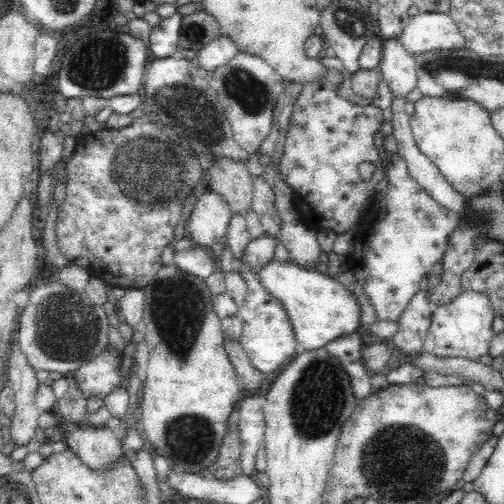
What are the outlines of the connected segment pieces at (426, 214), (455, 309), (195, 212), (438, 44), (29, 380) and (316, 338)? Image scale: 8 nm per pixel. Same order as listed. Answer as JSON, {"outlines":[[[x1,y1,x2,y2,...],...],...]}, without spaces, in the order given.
{"outlines":[[[388,153,382,163,385,167,386,180,388,181,388,186,379,194,377,197,377,202,380,204,384,204,382,208,376,208,376,212,372,214,372,220,370,220,370,228,372,228,372,236,362,236,362,238,358,238,355,240,356,246,358,248,362,248,362,252,360,252,360,256,358,258,352,258,352,262,346,262,345,264,352,264,352,268,350,269,357,284,364,288,364,292,366,296,370,299,370,302,379,317,380,321,398,321,400,319,401,314,405,311,405,308,408,306,408,303,412,300,412,297,420,290,420,281,424,276,428,276,430,274,430,270,432,270,432,266,436,264,436,262,440,262,442,258,444,258,444,252,446,252,446,246,448,246,448,236,454,232,454,228,458,226,458,217,450,212,447,208,444,208,441,204,438,204,435,200,432,200,432,197,426,193,412,177,407,170,407,162,400,156,399,153]],[[466,290,456,296,456,300,448,304,433,306,431,326,428,329,421,352,429,352,436,356,462,357,477,360,488,354,490,343,495,335,493,320,495,311,487,296,479,292]],[[206,192,195,203,187,222,187,230,194,242,210,249,214,242,219,242,226,234,232,214,222,195]],[[420,12,411,17,398,38,413,57,465,47,457,24,444,12]],[[14,340,9,348,7,358,8,380,16,393,15,412,8,419,11,427,11,442,15,447,26,446,34,439,41,411,36,406,35,396,39,386,36,370,28,363,19,343]],[[272,259,259,270,258,277,260,283,284,305,296,335,297,353,322,348,344,334,364,332,358,300,337,278,328,273,306,269,294,262,279,262]]]}

